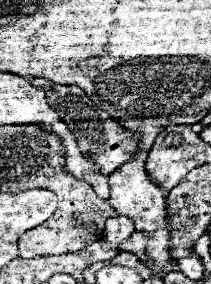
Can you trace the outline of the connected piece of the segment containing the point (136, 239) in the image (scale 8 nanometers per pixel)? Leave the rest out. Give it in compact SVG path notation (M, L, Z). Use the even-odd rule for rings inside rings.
M133 233L129 239L125 239L125 241L119 245L119 249L121 249L121 251L131 251L131 253L135 253L139 259L143 259L145 263L149 263L147 257L145 257L145 235L143 235L143 233Z

